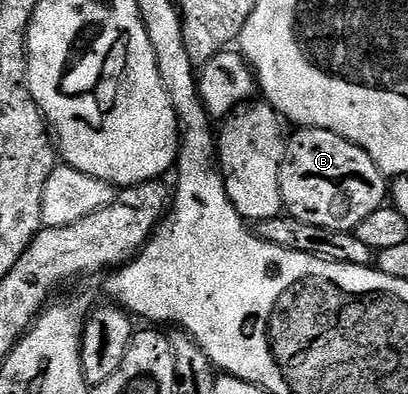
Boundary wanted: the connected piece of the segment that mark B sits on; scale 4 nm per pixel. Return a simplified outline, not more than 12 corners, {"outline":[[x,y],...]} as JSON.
{"outline":[[301,127],[281,158],[284,212],[356,231],[387,178],[355,143]]}

